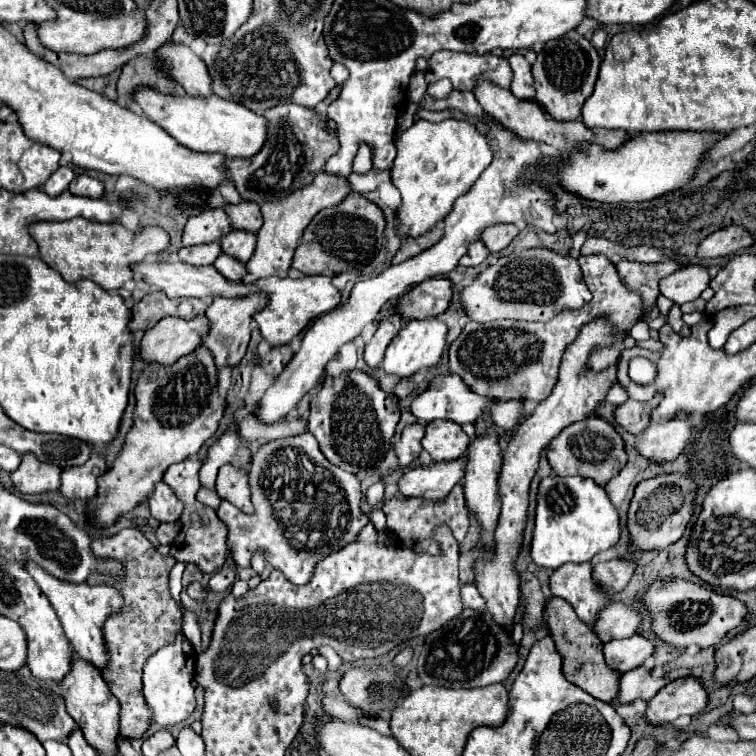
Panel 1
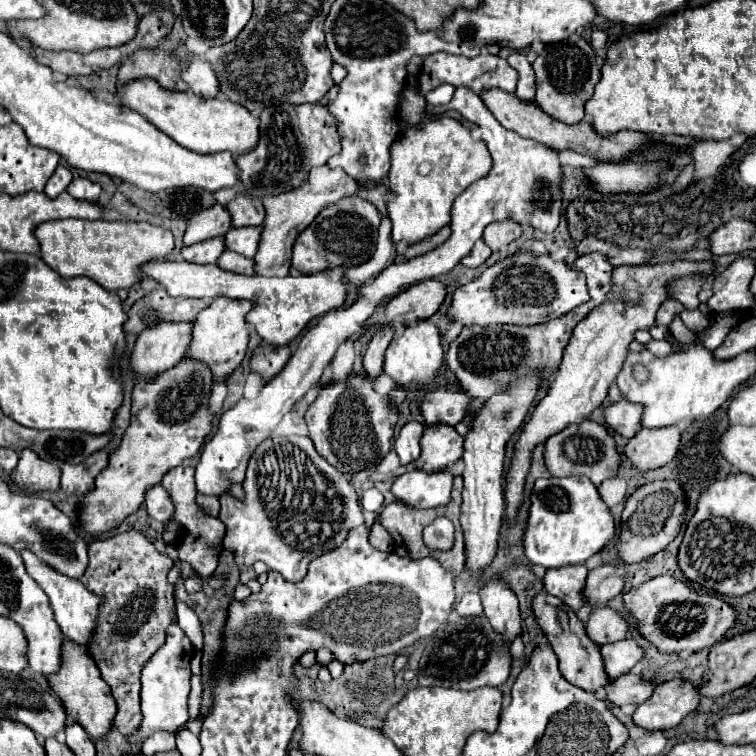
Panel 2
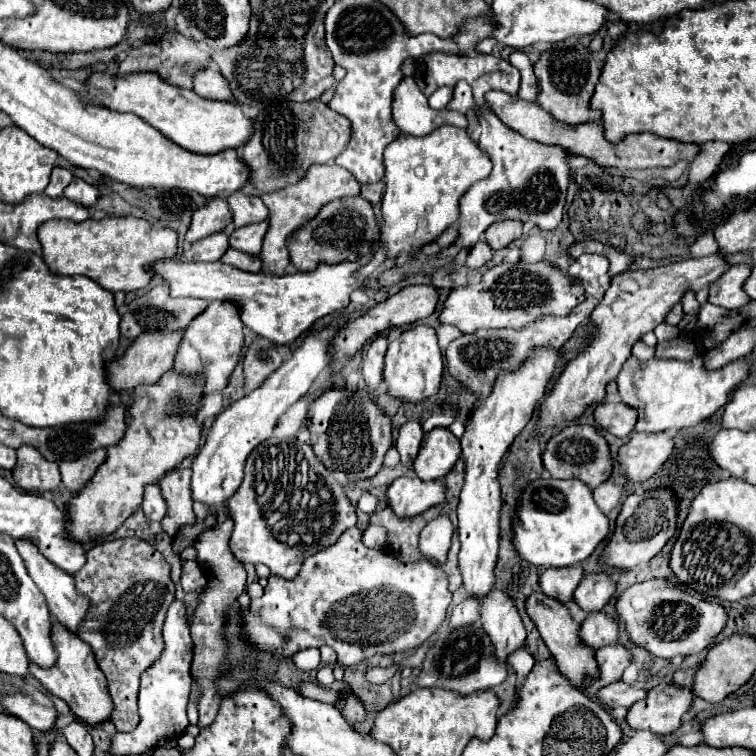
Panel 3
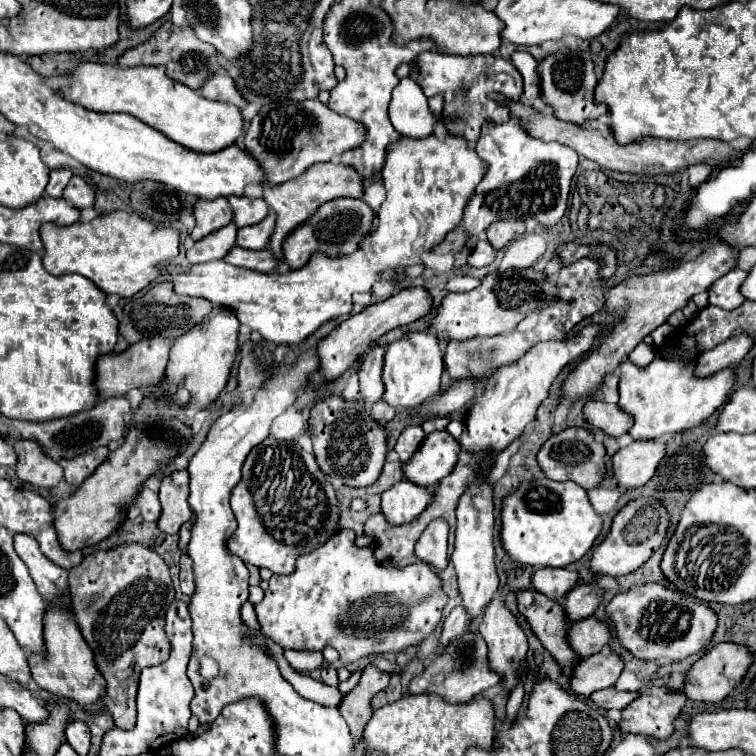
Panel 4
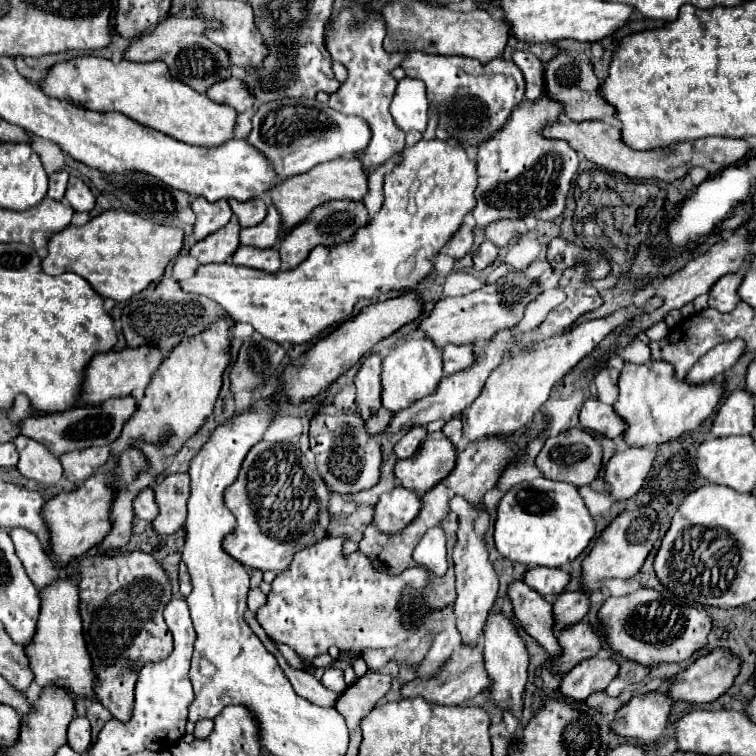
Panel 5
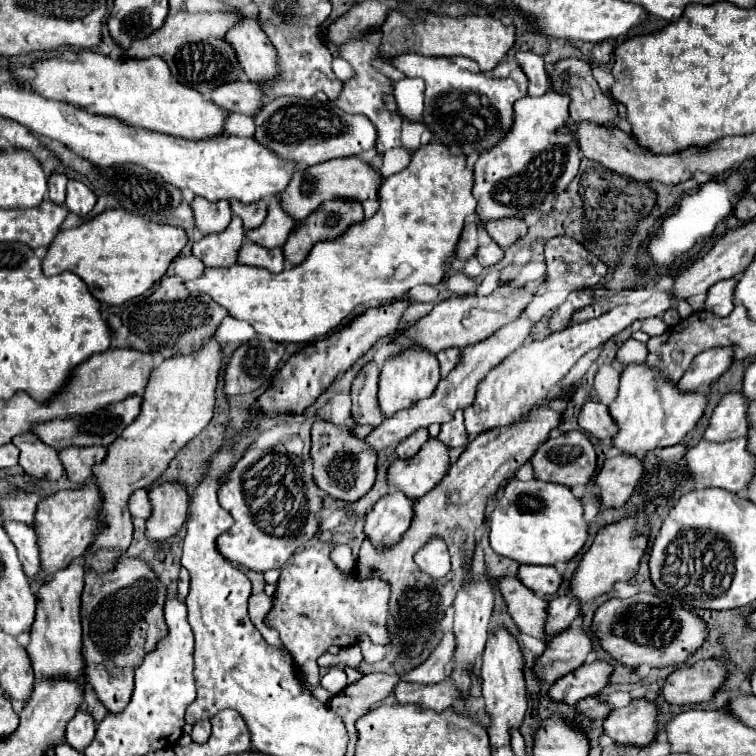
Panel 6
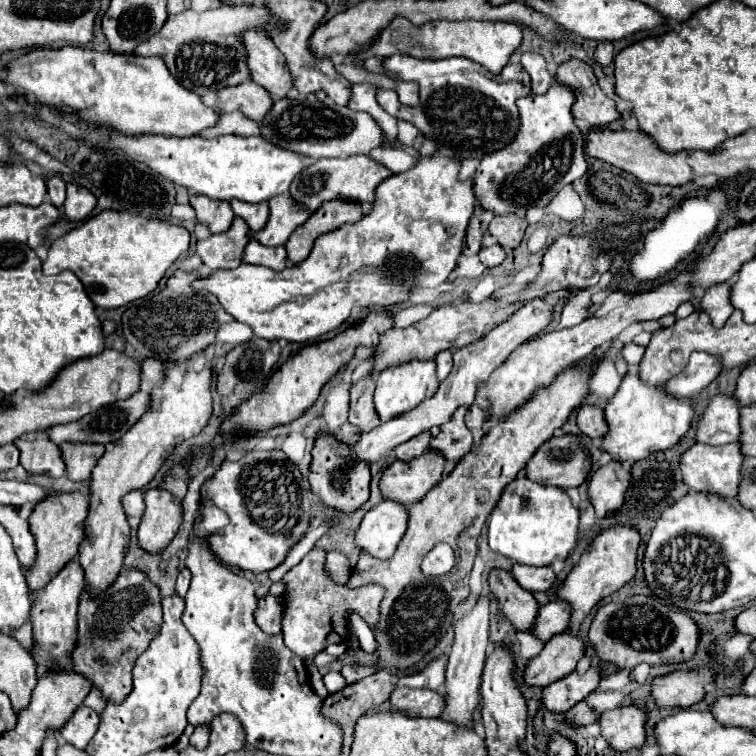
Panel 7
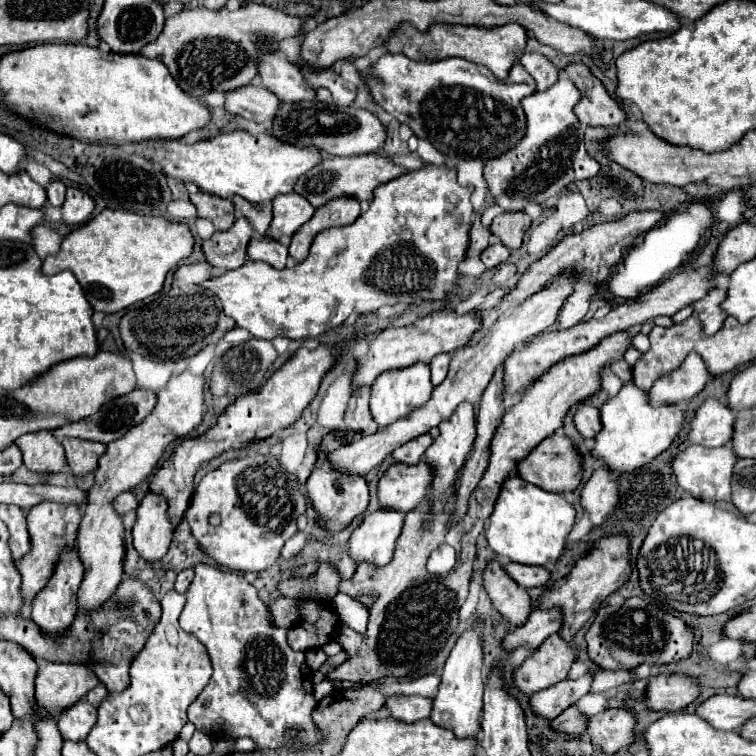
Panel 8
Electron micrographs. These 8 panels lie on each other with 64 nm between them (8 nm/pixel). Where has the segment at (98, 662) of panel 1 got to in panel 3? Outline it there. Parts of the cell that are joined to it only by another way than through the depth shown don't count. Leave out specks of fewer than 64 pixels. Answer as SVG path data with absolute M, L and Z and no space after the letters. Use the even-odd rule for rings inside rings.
M16 542L16 548L18 548L18 554L22 556L24 564L26 564L26 570L30 574L30 578L36 582L36 586L42 590L42 594L46 596L46 602L48 602L48 608L54 616L54 620L62 626L66 626L66 630L70 630L72 634L78 634L80 630L80 624L88 612L88 606L90 606L90 600L80 594L76 590L76 582L74 582L74 576L68 576L66 572L60 572L60 568L56 568L52 562L44 560L44 556L40 556L40 552L36 552L36 546L34 544L28 544L28 542Z

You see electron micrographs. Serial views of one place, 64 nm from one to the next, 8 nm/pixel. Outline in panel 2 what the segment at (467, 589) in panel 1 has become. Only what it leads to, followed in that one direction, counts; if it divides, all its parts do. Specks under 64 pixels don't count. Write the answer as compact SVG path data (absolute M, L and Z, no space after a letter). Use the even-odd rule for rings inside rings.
M466 592L462 596L462 600L458 602L456 610L458 610L460 616L478 616L478 614L482 614L482 602L480 602L478 592Z

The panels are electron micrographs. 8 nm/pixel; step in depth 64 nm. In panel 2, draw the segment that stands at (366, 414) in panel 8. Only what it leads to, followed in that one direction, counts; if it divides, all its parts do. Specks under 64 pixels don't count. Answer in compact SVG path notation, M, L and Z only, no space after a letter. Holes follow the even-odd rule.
M384 324L378 328L374 338L368 342L366 352L364 352L364 368L368 378L378 378L382 374L382 364L384 364L384 352L394 338L394 324Z

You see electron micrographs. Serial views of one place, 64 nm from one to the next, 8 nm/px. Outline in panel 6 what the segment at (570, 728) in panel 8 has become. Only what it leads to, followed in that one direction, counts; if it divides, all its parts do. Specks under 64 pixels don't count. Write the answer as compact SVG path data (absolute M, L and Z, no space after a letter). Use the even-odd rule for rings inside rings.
M588 696L588 698L584 698L580 704L578 704L578 712L582 712L582 714L586 714L588 718L606 718L608 714L610 714L610 710L612 710L612 706L610 704L606 704L606 702L602 702L598 696Z

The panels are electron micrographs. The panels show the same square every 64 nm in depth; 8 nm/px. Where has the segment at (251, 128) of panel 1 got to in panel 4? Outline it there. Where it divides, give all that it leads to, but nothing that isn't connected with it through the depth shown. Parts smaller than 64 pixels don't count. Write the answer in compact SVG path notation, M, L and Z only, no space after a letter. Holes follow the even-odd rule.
M82 62L78 72L70 76L72 86L58 88L58 92L74 104L96 112L126 112L160 130L170 140L196 152L218 152L236 144L244 134L246 122L238 106L212 102L184 84L176 84L164 76L164 68L120 68L96 62Z

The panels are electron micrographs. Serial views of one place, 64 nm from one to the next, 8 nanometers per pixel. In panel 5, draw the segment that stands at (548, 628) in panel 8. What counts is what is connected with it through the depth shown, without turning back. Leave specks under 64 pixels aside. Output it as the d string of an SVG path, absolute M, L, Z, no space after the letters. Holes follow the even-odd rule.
M574 590L574 592L564 592L558 596L554 602L554 612L556 612L556 628L566 628L576 622L580 622L590 610L590 592L584 590Z

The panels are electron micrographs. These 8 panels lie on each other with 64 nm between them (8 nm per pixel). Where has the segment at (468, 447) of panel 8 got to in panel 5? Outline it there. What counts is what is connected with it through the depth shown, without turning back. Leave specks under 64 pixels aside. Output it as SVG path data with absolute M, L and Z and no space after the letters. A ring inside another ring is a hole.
M456 416L456 418L448 420L442 432L444 432L444 436L446 436L446 438L450 438L450 440L452 440L452 444L458 444L458 442L460 442L460 438L462 438L462 420L460 420L460 416Z

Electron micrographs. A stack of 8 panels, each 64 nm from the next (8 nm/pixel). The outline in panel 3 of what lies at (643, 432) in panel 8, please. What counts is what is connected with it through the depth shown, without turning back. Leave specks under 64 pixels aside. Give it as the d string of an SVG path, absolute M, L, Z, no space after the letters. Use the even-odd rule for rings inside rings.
M694 354L690 360L660 360L650 358L640 362L636 356L630 356L622 366L616 384L622 396L622 402L638 410L636 432L664 432L696 426L698 422L710 418L718 408L722 408L730 392L746 380L750 374L748 358L734 360L718 370L708 370L704 366L704 356Z

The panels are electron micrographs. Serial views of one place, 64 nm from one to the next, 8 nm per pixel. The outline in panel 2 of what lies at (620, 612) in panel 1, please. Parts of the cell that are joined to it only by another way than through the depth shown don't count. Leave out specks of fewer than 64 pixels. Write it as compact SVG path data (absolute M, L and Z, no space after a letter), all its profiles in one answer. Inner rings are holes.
M596 606L590 614L590 620L586 622L586 632L596 640L596 644L604 646L608 642L624 640L630 630L630 622L620 616L620 612L608 608L608 606Z

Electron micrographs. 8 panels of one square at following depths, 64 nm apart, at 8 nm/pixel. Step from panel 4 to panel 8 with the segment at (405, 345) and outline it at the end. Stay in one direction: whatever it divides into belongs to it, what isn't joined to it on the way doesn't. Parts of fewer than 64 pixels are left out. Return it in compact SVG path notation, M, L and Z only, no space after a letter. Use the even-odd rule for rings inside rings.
M424 362L412 364L408 368L382 372L372 384L370 412L380 426L388 426L388 424L392 424L392 420L400 420L400 418L408 416L408 412L412 412L420 404L428 402L428 398L432 396L432 390L434 390L434 386L430 380L430 366Z

